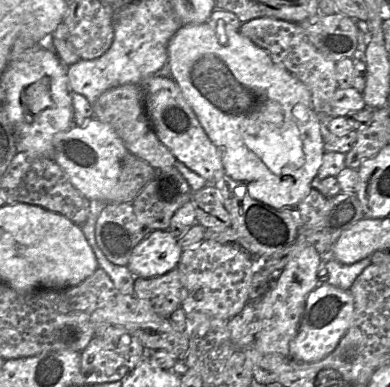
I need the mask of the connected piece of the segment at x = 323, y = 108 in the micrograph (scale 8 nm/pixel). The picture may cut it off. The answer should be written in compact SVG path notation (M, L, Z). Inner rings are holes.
M260 17L242 23L240 33L264 49L274 63L285 68L304 83L311 92L312 104L317 115L328 115L328 102L338 88L335 78L336 63L325 58L307 39L298 23L269 17Z

